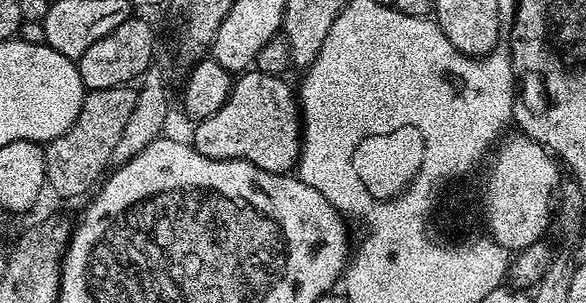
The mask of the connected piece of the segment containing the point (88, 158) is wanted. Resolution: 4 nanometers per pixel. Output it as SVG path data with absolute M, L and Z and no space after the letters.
M127 84L83 94L72 126L44 145L46 185L51 192L53 189L60 197L80 197L105 176L106 170L113 164L114 147L118 147L118 139L130 120L130 111L134 111L137 90L132 88L131 84Z

